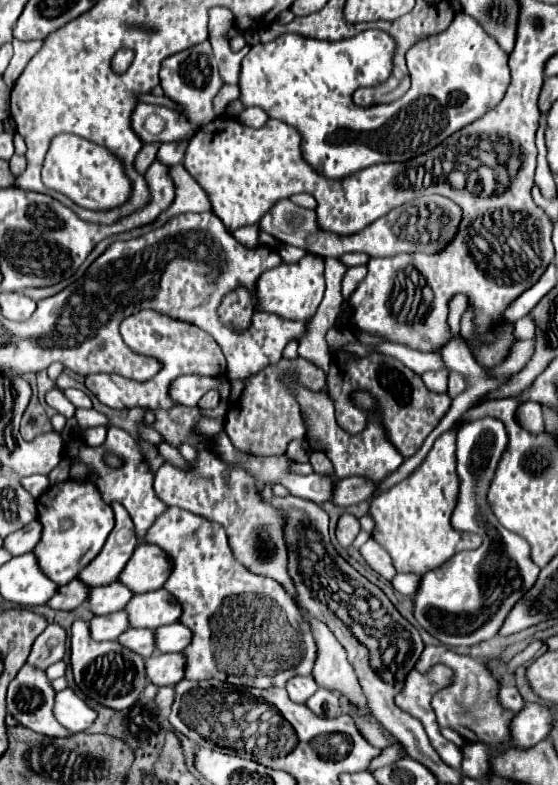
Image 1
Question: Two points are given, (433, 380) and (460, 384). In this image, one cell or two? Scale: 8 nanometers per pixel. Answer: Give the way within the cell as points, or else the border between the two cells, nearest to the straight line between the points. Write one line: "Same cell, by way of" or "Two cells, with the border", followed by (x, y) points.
Two cells, with the border (447, 393), (448, 377), (451, 371)

